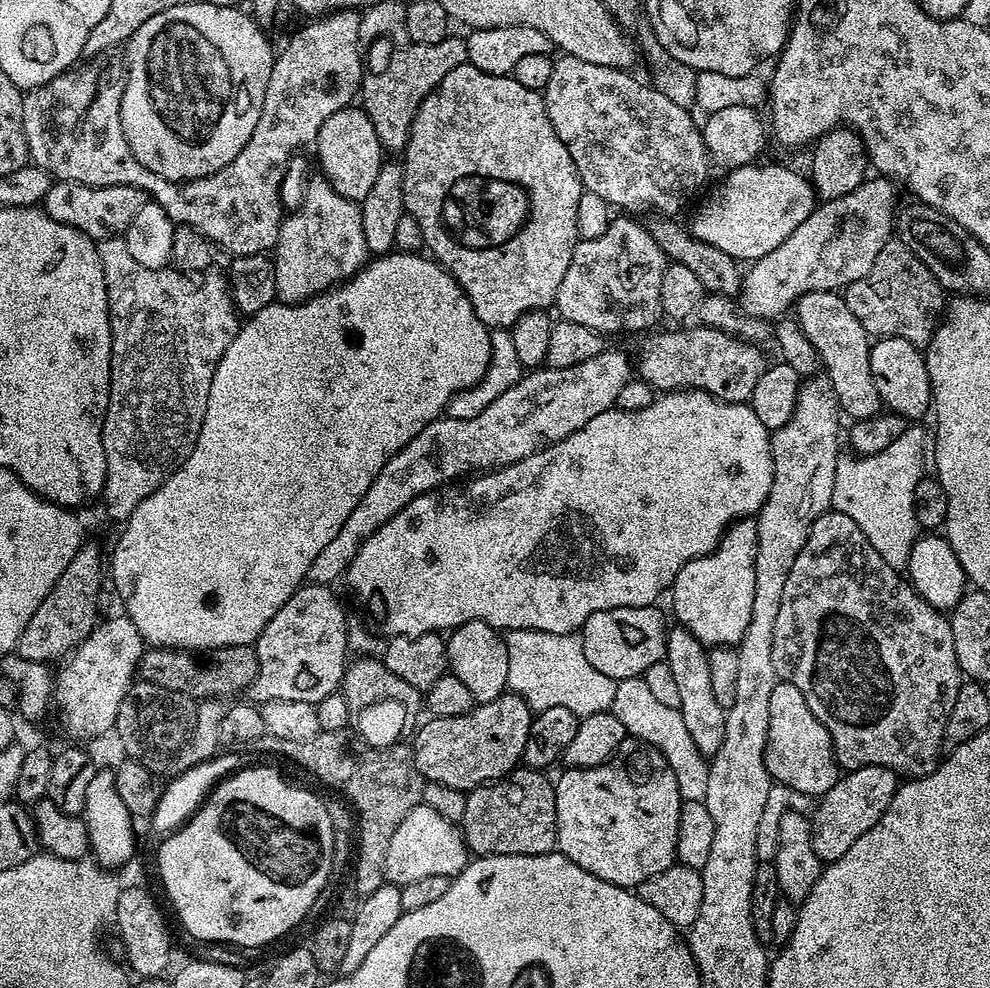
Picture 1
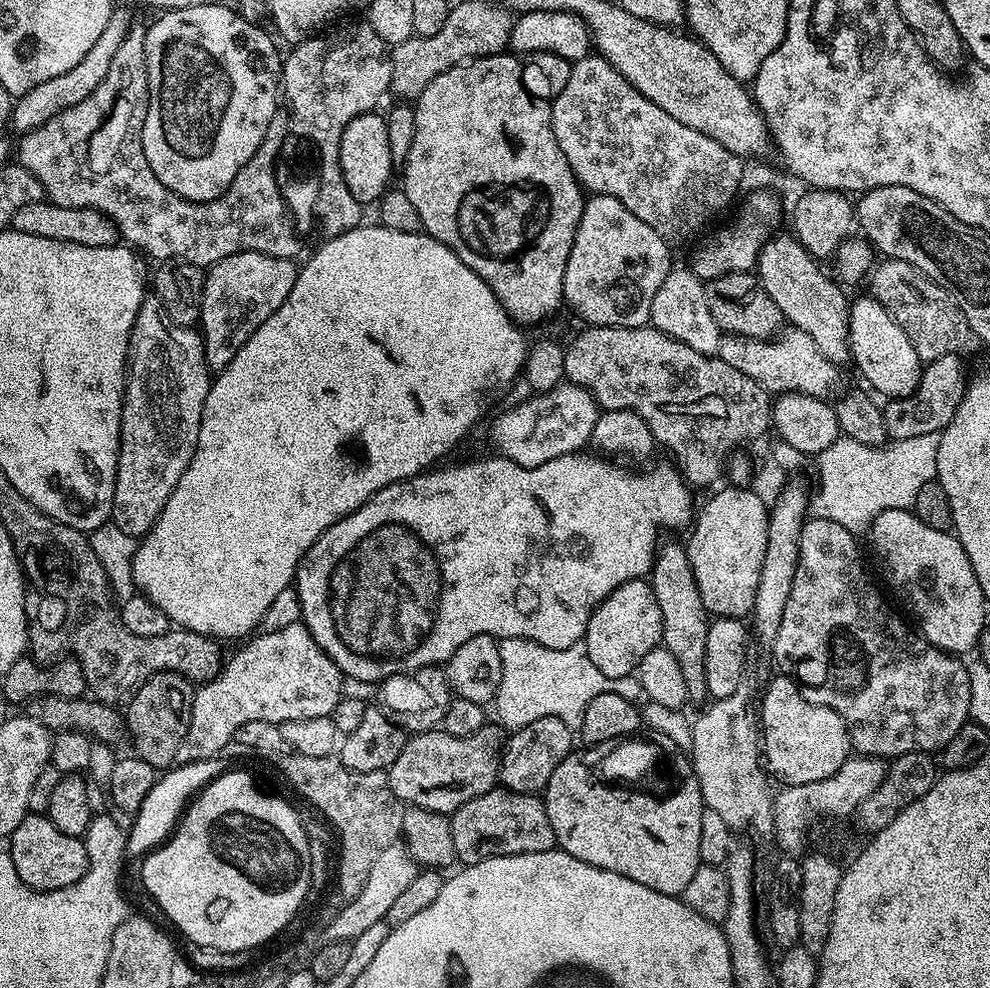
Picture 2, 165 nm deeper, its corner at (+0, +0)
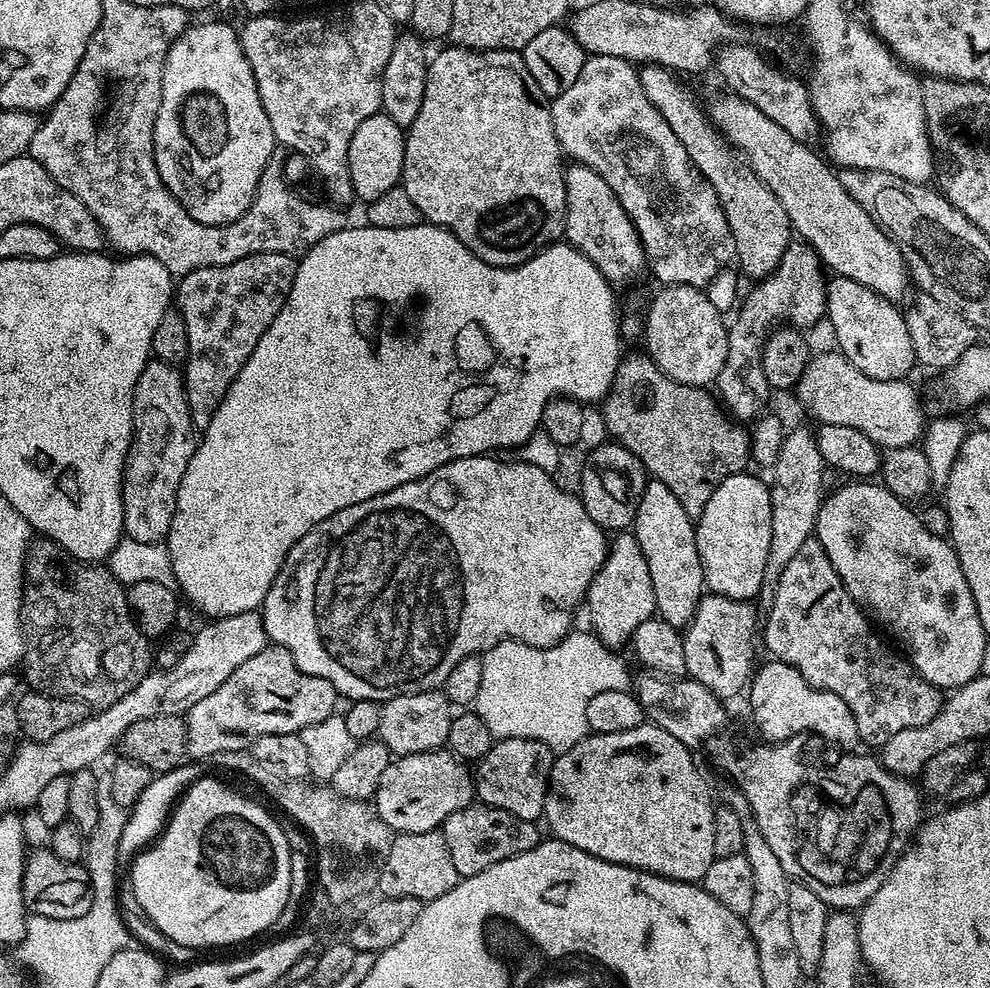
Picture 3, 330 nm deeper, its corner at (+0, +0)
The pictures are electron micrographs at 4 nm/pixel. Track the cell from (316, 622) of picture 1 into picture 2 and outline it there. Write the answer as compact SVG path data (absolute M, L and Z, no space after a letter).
M303 622L282 626L282 630L273 632L261 631L253 635L245 648L240 648L212 680L203 681L193 691L192 713L190 714L190 730L186 730L186 738L182 738L182 746L178 746L175 763L193 764L195 760L210 760L221 755L220 752L229 743L233 743L236 731L246 722L274 722L285 724L290 720L306 718L322 718L331 716L338 702L345 695L346 677L340 668L328 657L326 650L310 634Z

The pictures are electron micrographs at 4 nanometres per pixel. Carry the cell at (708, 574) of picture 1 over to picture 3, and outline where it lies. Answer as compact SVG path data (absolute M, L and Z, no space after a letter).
M745 470L726 478L714 494L710 494L710 502L706 502L706 510L702 510L700 519L695 521L696 541L698 542L698 558L702 558L702 574L704 575L704 587L709 593L734 598L735 600L755 601L760 594L762 578L766 574L766 554L770 554L770 498L772 497L769 485L764 484L756 476L751 476L751 471Z

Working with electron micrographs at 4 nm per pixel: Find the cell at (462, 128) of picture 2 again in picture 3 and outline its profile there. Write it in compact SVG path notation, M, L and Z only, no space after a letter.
M447 46L437 56L428 61L426 74L426 94L422 94L422 110L418 110L418 118L406 129L404 138L404 169L400 175L406 194L418 206L421 217L437 228L452 232L482 262L495 268L516 268L525 264L531 256L537 256L549 244L555 244L564 236L564 219L566 218L566 186L564 185L565 157L560 150L560 143L554 134L552 110L549 97L542 94L538 82L530 78L530 70L526 70L526 62L519 51L508 52L505 48L489 52L473 52L471 48Z

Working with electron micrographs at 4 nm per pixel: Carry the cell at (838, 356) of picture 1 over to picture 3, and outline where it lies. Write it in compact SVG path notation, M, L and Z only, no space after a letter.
M658 64L641 67L639 73L646 98L650 98L658 114L666 118L670 130L674 130L678 142L682 142L682 147L691 158L692 165L704 175L714 194L718 194L718 202L726 214L726 222L734 238L734 260L737 265L740 263L739 271L744 271L752 282L763 280L775 270L786 246L794 239L786 210L782 210L782 202L774 198L766 182L754 174L747 160L717 132L705 105L696 101L695 94L680 81L683 79L677 73Z

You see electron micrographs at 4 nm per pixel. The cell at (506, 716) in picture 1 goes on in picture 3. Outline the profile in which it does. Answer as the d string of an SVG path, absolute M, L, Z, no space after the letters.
M447 750L395 757L386 766L374 797L376 812L396 834L437 831L454 810L462 810L473 800L473 769Z

